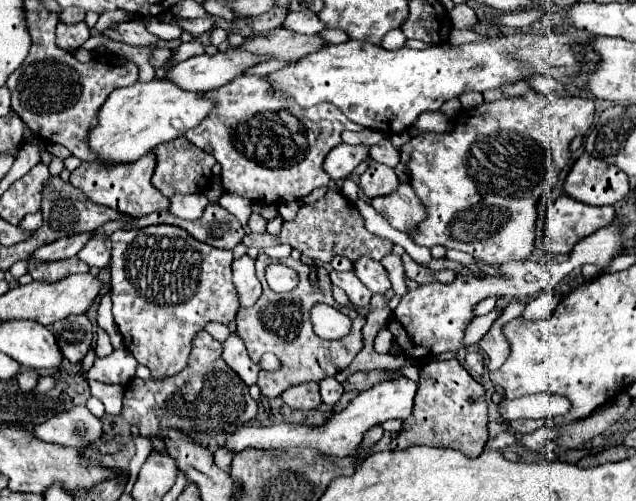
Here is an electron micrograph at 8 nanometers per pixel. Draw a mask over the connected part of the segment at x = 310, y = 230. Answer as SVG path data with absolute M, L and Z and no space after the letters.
M331 188L327 190L327 194L321 200L317 200L313 204L303 204L293 220L283 222L281 234L276 236L267 232L247 234L243 238L243 244L247 248L253 246L257 250L277 244L289 244L291 248L299 250L301 254L305 254L305 256L309 256L309 258L313 258L317 262L323 262L323 264L329 264L335 256L345 256L345 258L349 258L353 262L359 260L361 256L369 256L369 258L381 260L387 254L391 254L391 250L393 250L393 242L371 234L363 226L363 218L355 210L355 204L351 200L347 200L341 192L331 190Z

